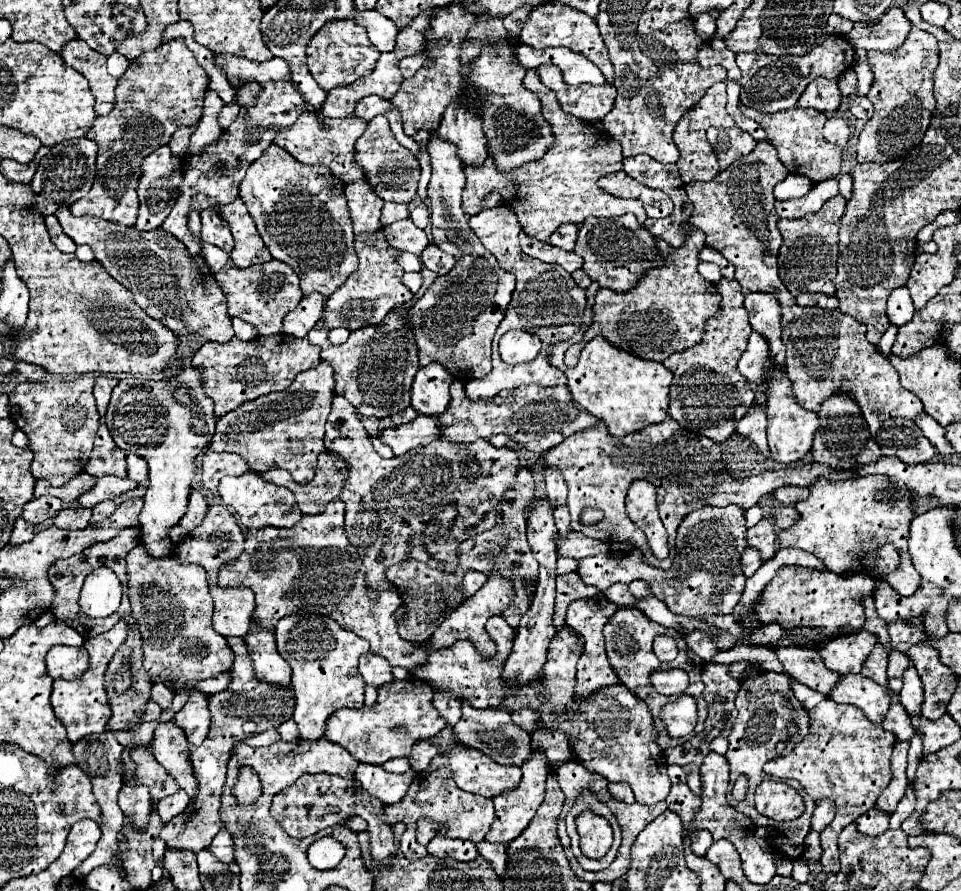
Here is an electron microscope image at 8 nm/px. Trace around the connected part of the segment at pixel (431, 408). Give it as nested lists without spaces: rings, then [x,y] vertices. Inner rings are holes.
[[[439,363],[421,367],[413,383],[411,407],[419,415],[439,415],[439,411],[443,411],[443,407],[451,401],[449,385],[453,381],[455,377]]]

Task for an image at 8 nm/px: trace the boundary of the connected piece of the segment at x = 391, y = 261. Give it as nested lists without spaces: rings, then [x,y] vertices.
[[[355,181],[345,185],[345,197],[353,221],[353,231],[355,231],[355,253],[359,257],[359,267],[357,271],[325,301],[325,311],[319,319],[319,329],[335,329],[335,327],[345,327],[349,331],[367,327],[367,325],[377,325],[385,319],[385,315],[395,309],[403,307],[405,301],[409,301],[413,295],[411,291],[401,283],[403,269],[397,263],[399,251],[395,251],[385,235],[383,235],[383,225],[379,223],[381,217],[381,207],[383,199],[379,199],[371,187],[365,181]]]

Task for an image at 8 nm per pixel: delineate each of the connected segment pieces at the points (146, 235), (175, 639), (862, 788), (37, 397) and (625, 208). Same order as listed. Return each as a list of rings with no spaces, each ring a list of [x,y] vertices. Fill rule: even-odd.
[[[59,207],[57,219],[65,235],[69,235],[77,245],[89,245],[95,253],[95,259],[105,267],[105,271],[133,293],[137,305],[147,311],[153,319],[169,327],[175,335],[199,335],[205,341],[215,343],[227,343],[233,337],[231,319],[227,315],[227,301],[219,283],[215,283],[215,275],[211,273],[201,255],[187,255],[187,247],[183,247],[179,239],[167,235],[163,229],[137,231],[135,227],[125,227],[121,223],[111,223],[99,217],[73,217],[67,207]]]
[[[137,545],[127,555],[127,577],[129,577],[129,601],[133,619],[139,625],[141,637],[143,637],[143,651],[145,659],[143,665],[153,681],[161,681],[173,691],[187,689],[199,679],[217,677],[219,673],[225,673],[231,669],[233,653],[227,647],[227,641],[223,635],[215,633],[211,627],[211,615],[213,615],[213,599],[207,589],[207,573],[199,565],[183,565],[179,559],[155,559],[147,555],[145,547]]]
[[[831,699],[821,701],[817,707],[809,711],[809,735],[795,745],[795,749],[787,755],[775,757],[765,765],[765,773],[779,779],[795,779],[803,785],[811,799],[835,799],[837,815],[827,829],[821,831],[821,867],[825,873],[839,871],[839,853],[837,853],[837,837],[851,821],[855,823],[859,815],[873,809],[879,793],[889,785],[891,773],[861,773],[887,769],[891,765],[891,749],[895,745],[893,733],[885,731],[881,725],[871,723],[859,707],[853,705],[837,705]]]
[[[83,375],[73,381],[51,379],[45,383],[17,383],[9,393],[9,407],[13,409],[11,419],[27,433],[29,449],[35,453],[31,463],[35,479],[45,479],[53,487],[61,487],[85,469],[99,427],[93,383],[93,377]]]
[[[525,69],[523,87],[537,93],[541,101],[541,113],[551,125],[555,139],[549,151],[543,155],[543,159],[537,159],[535,163],[525,163],[515,171],[507,171],[507,175],[495,171],[495,161],[491,157],[487,157],[479,167],[465,167],[465,175],[467,175],[467,185],[463,191],[465,213],[477,215],[483,209],[483,199],[491,191],[499,191],[499,195],[503,195],[503,203],[517,215],[517,221],[525,231],[525,235],[539,241],[547,241],[559,225],[565,223],[581,225],[589,215],[615,217],[615,215],[633,213],[637,221],[643,225],[647,219],[643,203],[617,199],[607,191],[599,189],[597,185],[599,177],[623,169],[623,155],[621,155],[619,141],[611,139],[611,135],[607,135],[605,131],[595,129],[591,123],[565,113],[555,93],[541,83],[535,69]]]

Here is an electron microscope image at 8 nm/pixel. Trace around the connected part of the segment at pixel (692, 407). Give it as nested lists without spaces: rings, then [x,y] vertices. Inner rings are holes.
[[[721,279],[717,283],[721,295],[719,315],[707,319],[703,339],[681,353],[671,355],[663,365],[673,371],[669,417],[675,419],[687,431],[695,431],[723,443],[737,429],[739,419],[753,405],[753,389],[737,369],[737,361],[747,347],[749,333],[753,331],[747,321],[747,309],[743,307],[743,293],[737,279]]]

